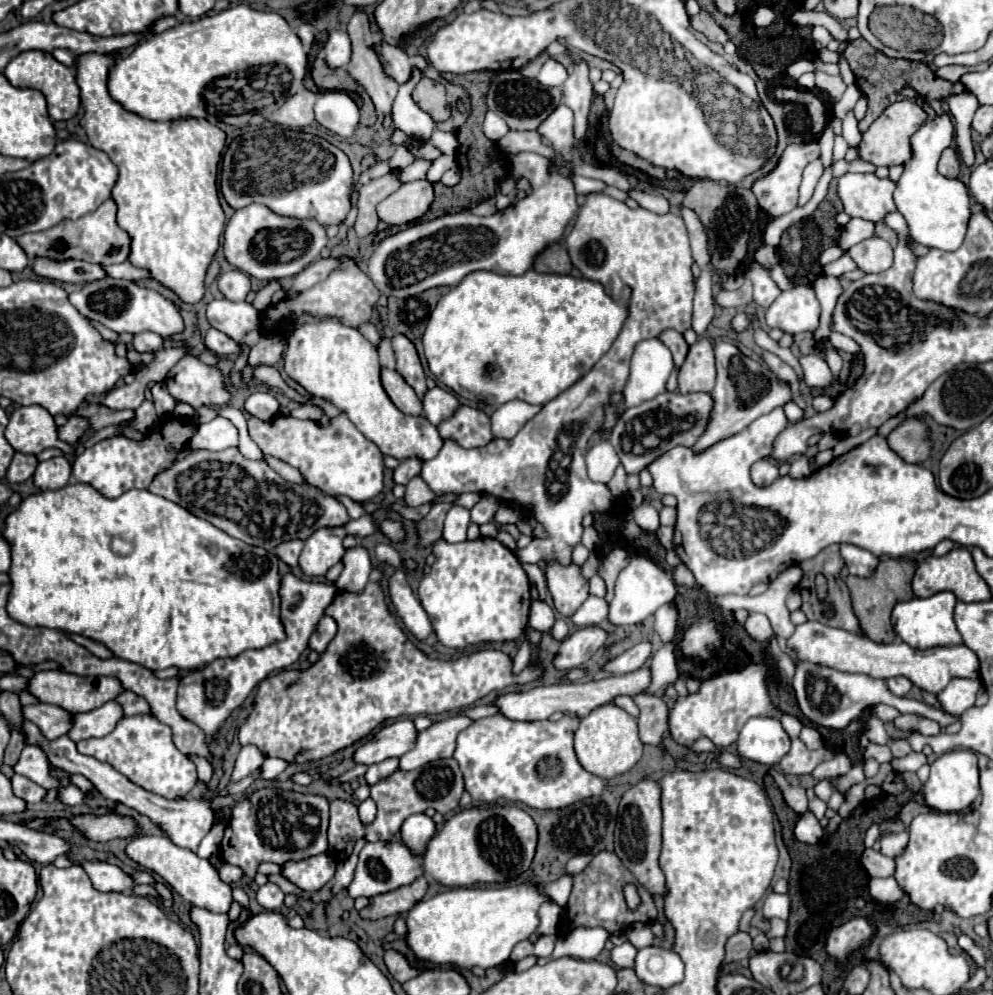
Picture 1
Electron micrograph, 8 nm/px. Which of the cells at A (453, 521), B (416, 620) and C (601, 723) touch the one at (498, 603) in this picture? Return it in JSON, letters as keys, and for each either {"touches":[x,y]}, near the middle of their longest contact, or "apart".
{"A":{"touches":[453,543]},"B":{"touches":[426,612]},"C":"apart"}

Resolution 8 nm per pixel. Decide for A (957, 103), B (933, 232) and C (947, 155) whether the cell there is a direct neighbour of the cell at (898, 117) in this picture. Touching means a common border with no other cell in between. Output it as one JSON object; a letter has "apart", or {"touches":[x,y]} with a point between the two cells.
{"A":"apart","B":{"touches":[910,141]},"C":"apart"}

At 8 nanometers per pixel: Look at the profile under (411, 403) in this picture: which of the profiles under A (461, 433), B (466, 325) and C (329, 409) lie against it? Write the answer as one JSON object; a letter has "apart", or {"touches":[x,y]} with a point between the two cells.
{"A":"apart","B":"apart","C":"apart"}

